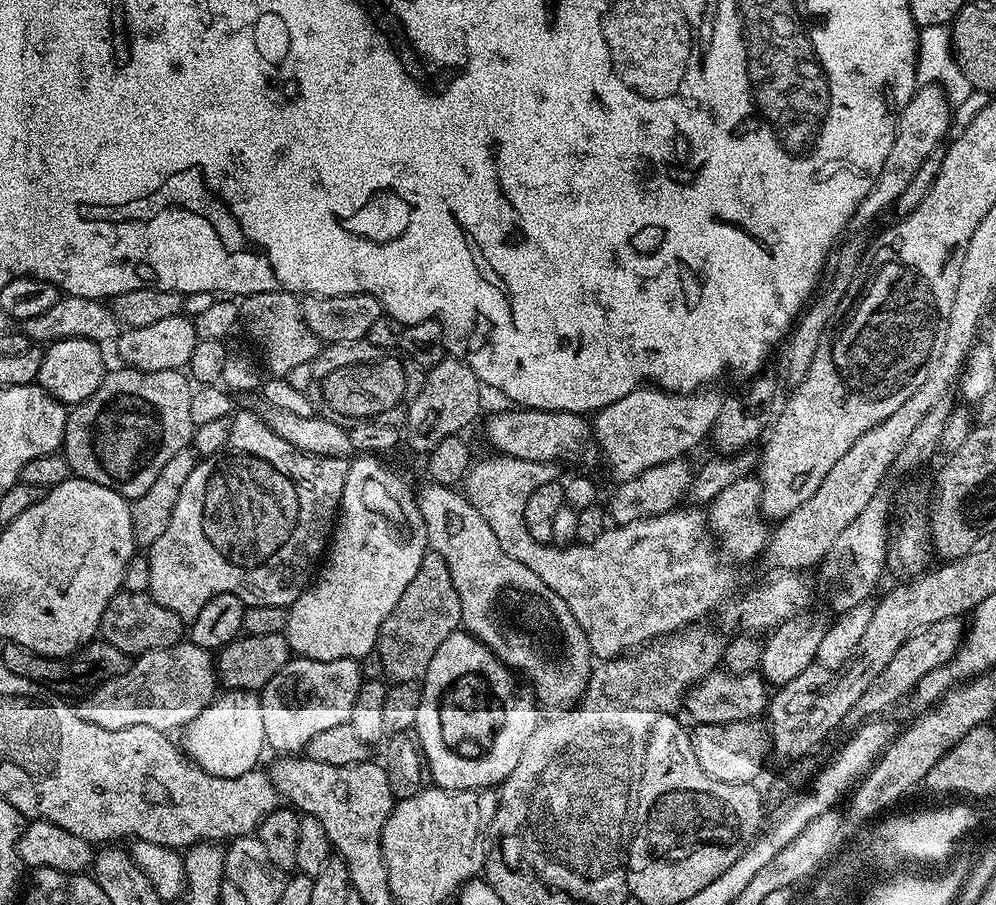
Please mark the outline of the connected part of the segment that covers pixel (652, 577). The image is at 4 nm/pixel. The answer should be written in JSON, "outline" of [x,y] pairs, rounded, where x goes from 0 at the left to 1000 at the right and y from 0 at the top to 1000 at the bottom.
{"outline":[[[494,502],[491,508],[479,507],[470,518],[470,525],[464,531],[464,543],[480,564],[480,568],[492,577],[492,586],[496,586],[500,603],[504,603],[512,617],[524,621],[528,630],[536,630],[536,634],[540,634],[540,639],[544,639],[544,643],[548,643],[548,648],[552,648],[552,652],[556,652],[556,656],[560,656],[560,661],[572,670],[572,678],[580,683],[580,692],[584,692],[592,709],[595,726],[617,729],[619,725],[682,699],[706,686],[703,685],[706,681],[713,680],[726,665],[731,654],[731,636],[723,624],[724,615],[717,604],[716,596],[715,599],[713,597],[711,571],[699,559],[676,561],[664,570],[615,582],[593,603],[581,599],[573,603],[536,599],[532,586],[528,586],[528,555],[532,546],[540,541],[540,537],[548,537],[559,529],[558,519],[558,513]]]}

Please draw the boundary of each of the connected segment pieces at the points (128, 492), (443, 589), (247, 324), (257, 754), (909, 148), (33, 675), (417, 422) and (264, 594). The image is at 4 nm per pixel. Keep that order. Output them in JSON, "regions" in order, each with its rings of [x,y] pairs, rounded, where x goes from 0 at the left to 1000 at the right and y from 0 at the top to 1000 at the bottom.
{"regions":[[[[120,404],[117,411],[112,411],[112,409],[105,410],[102,422],[98,427],[98,431],[94,431],[94,435],[90,435],[90,440],[86,440],[81,446],[75,448],[68,457],[62,498],[66,510],[72,516],[73,523],[75,523],[79,529],[98,533],[98,537],[106,537],[110,541],[122,546],[131,555],[138,552],[143,546],[147,546],[147,541],[151,541],[151,537],[155,537],[155,528],[159,528],[163,515],[167,515],[167,510],[171,510],[171,506],[175,506],[175,502],[179,502],[179,497],[188,495],[193,490],[195,470],[191,462],[191,440],[193,439],[194,428],[194,421],[181,409],[144,411],[138,407]]],[[[432,608],[381,697],[378,719],[384,727],[387,750],[394,756],[421,755],[431,739],[436,723],[440,720],[440,715],[462,693],[463,662],[460,652],[448,619]]],[[[256,323],[244,328],[240,333],[241,358],[249,366],[251,375],[257,379],[257,385],[261,388],[260,397],[265,397],[264,406],[270,407],[272,414],[277,418],[288,417],[295,404],[303,400],[313,400],[316,398],[323,378],[307,360],[307,351],[301,341],[301,331],[291,323]]],[[[228,761],[218,768],[208,782],[199,789],[199,793],[185,801],[181,812],[185,835],[203,852],[223,860],[242,859],[260,845],[258,842],[268,825],[261,770],[251,764]]],[[[924,93],[921,96],[914,113],[910,113],[910,117],[900,130],[898,161],[894,161],[894,170],[890,170],[890,179],[886,183],[886,192],[882,192],[882,201],[878,201],[873,214],[869,214],[869,219],[865,219],[865,223],[859,230],[859,235],[855,238],[854,251],[856,253],[873,246],[890,230],[895,231],[899,227],[906,210],[910,210],[910,206],[914,206],[918,192],[922,192],[926,179],[930,179],[930,175],[934,175],[945,162],[944,154],[948,149],[950,149],[949,151],[953,149],[952,136],[955,135],[956,127],[958,127],[958,120],[952,114],[952,108],[944,94]]],[[[93,709],[84,713],[74,725],[39,725],[37,720],[32,720],[26,714],[5,710],[4,725],[2,731],[14,745],[22,749],[30,749],[36,756],[44,760],[50,760],[57,767],[72,771],[75,765],[87,767],[93,760],[106,755],[110,749],[122,745],[130,736],[131,727],[122,718],[103,709]]],[[[453,391],[447,392],[444,400],[429,408],[426,428],[412,449],[410,462],[404,470],[408,491],[418,499],[429,502],[444,488],[444,484],[463,481],[467,476],[465,473],[472,472],[482,455],[482,432],[482,419],[473,404]]],[[[248,453],[238,454],[233,460],[229,494],[223,499],[218,499],[216,504],[204,505],[197,512],[195,519],[191,519],[191,528],[187,528],[187,537],[183,537],[183,546],[179,546],[175,568],[171,568],[171,581],[167,581],[163,591],[148,607],[147,613],[151,621],[149,657],[163,670],[167,670],[167,674],[175,674],[175,678],[179,678],[179,683],[186,687],[199,683],[199,674],[203,674],[203,670],[207,670],[207,665],[211,665],[211,661],[219,656],[235,656],[246,665],[263,670],[292,672],[297,662],[305,655],[306,650],[313,644],[315,629],[322,622],[330,604],[331,593],[335,587],[335,573],[341,565],[343,537],[347,537],[349,514],[350,509],[340,504],[313,504],[310,499],[301,499],[291,488],[287,488],[287,484],[281,484],[259,456]]]]}

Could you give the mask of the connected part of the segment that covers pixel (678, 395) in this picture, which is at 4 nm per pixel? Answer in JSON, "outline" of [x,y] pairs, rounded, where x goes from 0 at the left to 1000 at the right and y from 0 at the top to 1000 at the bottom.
{"outline":[[[644,427],[597,456],[593,465],[596,485],[618,528],[640,526],[665,510],[690,505],[694,495],[706,486],[708,490],[725,445],[725,438],[711,432],[715,431],[668,433],[658,427]]]}

